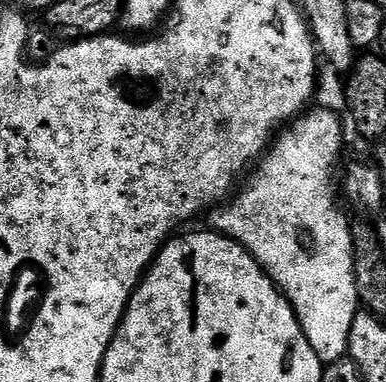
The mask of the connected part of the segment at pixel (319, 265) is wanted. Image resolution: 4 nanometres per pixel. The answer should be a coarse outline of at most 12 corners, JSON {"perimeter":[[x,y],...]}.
{"perimeter":[[309,109],[211,229],[256,257],[321,363],[348,353],[344,126]]}

